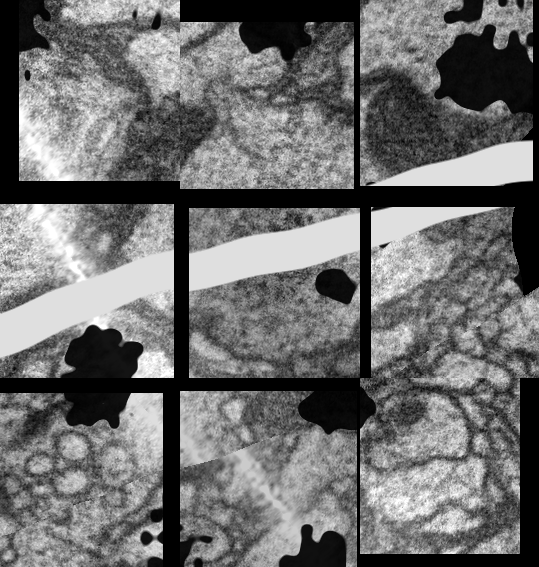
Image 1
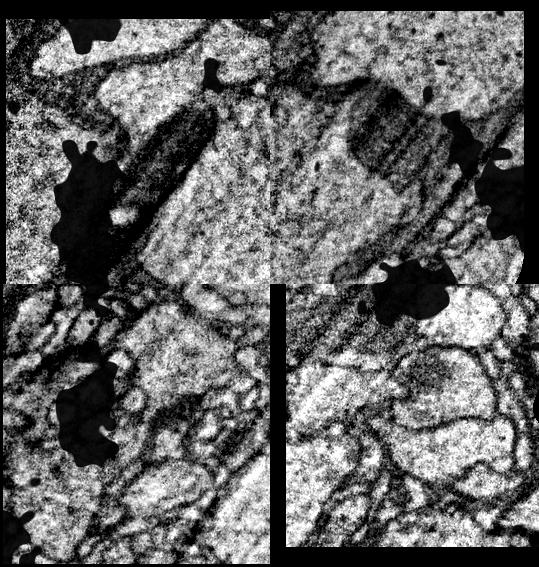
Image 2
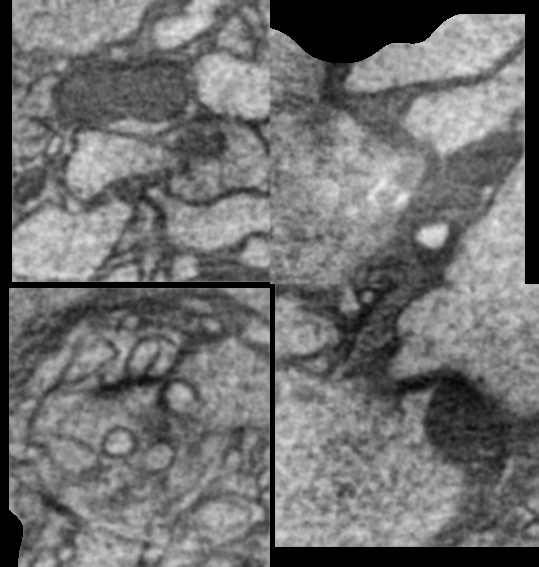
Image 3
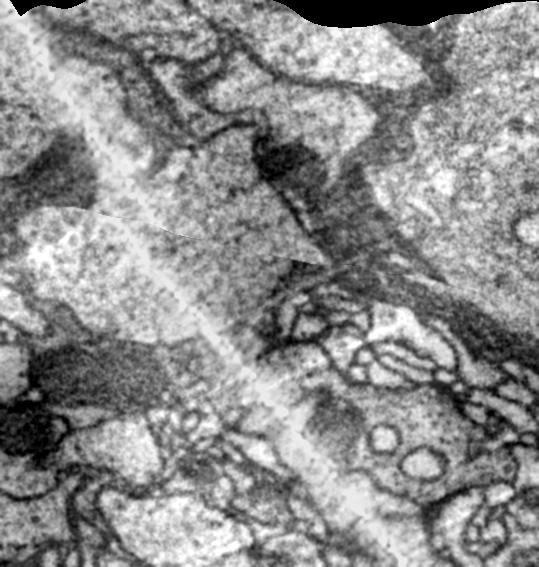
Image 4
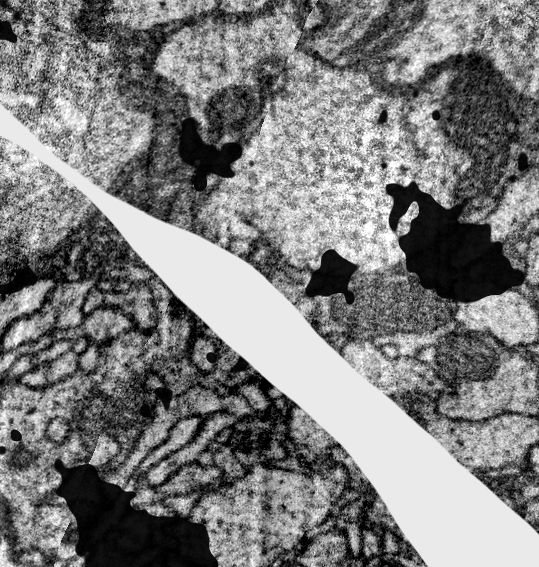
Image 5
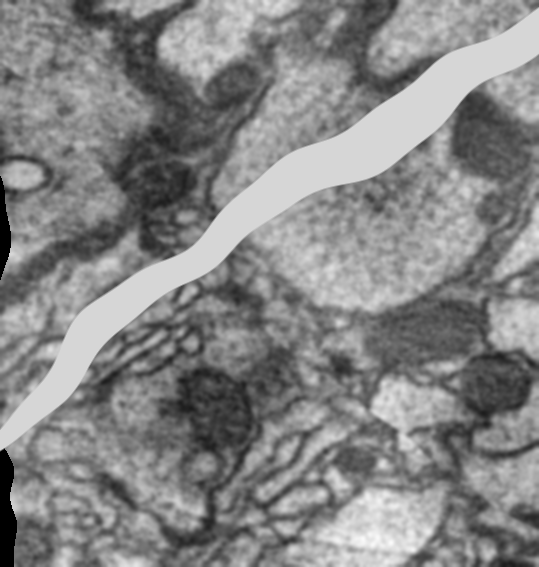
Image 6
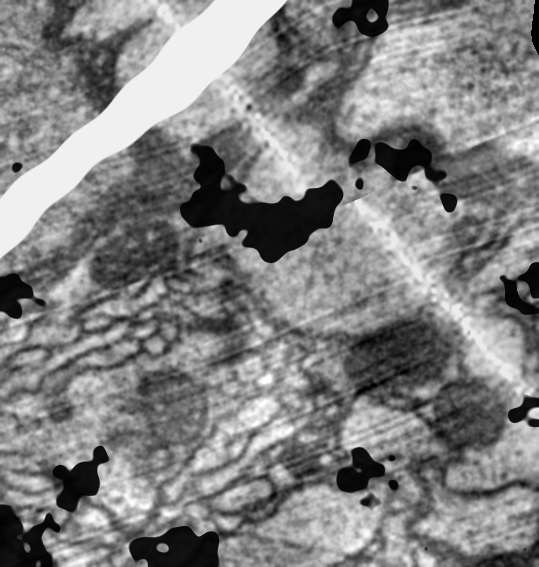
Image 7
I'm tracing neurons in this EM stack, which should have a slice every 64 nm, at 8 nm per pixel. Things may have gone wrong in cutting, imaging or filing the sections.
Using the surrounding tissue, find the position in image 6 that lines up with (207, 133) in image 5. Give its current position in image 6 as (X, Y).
(213, 110)

